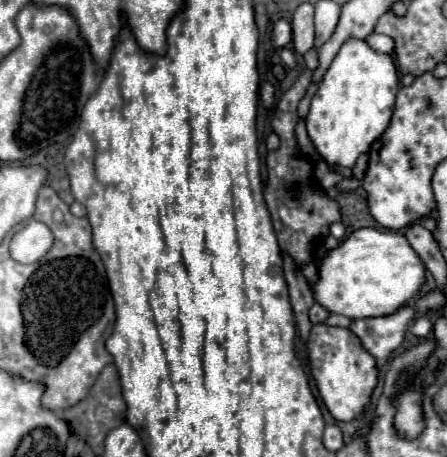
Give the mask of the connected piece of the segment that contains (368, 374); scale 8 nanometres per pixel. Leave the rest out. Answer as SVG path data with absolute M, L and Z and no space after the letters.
M324 323L312 325L306 345L312 363L312 375L324 405L336 421L352 421L366 407L378 383L376 359L364 349L362 341L350 329L330 327Z

